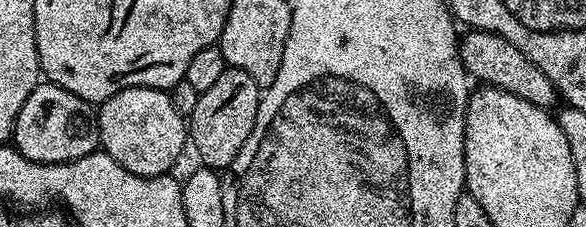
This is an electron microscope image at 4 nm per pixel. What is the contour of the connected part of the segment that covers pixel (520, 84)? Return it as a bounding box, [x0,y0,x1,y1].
[458,29,559,109]

